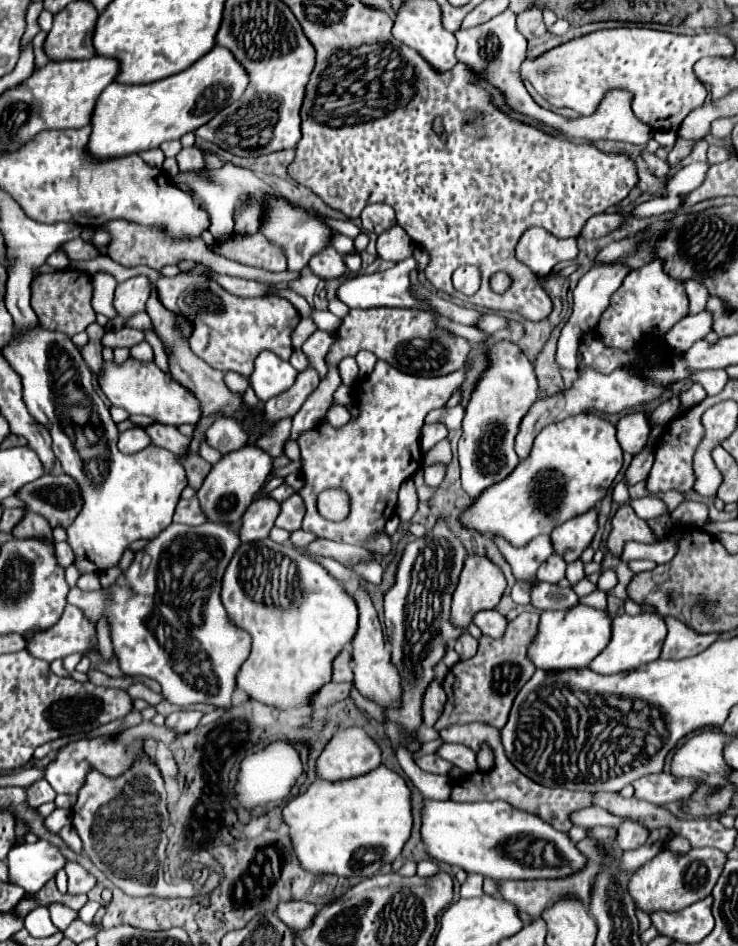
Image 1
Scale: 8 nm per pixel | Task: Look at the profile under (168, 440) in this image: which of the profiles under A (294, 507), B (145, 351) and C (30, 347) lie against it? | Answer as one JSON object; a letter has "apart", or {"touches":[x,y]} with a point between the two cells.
{"A":"apart","B":"apart","C":{"touches":[167,448]}}

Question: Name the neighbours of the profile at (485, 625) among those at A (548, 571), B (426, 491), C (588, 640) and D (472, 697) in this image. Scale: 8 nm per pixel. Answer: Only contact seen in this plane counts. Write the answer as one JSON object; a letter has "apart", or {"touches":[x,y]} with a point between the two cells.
{"A":"apart","B":"apart","C":"apart","D":{"touches":[497,637]}}

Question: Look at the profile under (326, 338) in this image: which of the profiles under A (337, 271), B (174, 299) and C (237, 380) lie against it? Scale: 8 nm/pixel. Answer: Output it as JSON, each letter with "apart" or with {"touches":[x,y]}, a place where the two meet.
{"A":"apart","B":{"touches":[306,356]},"C":"apart"}

